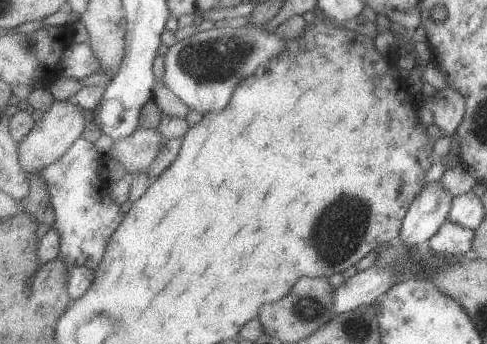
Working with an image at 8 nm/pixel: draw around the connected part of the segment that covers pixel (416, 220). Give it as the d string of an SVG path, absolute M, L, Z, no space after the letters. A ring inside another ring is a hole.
M440 181L427 183L403 218L398 241L407 246L427 242L449 218L452 200Z

